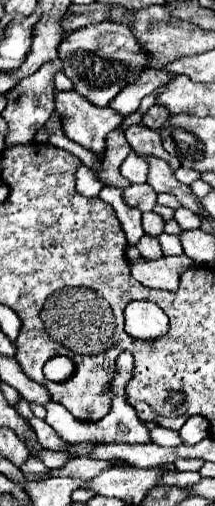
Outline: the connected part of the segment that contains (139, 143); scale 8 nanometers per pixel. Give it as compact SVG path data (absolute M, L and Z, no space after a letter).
M130 125L126 129L126 141L130 143L130 147L138 153L138 155L146 155L146 157L158 157L164 159L174 171L180 167L180 161L176 157L172 157L170 153L166 153L166 149L162 147L162 137L158 131L146 127L146 125Z

